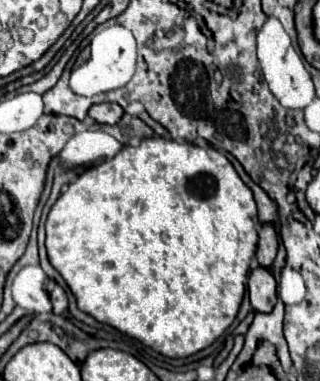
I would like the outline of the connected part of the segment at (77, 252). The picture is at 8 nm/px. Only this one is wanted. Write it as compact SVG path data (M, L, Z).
M144 138L140 142L124 146L112 160L106 160L98 166L88 168L84 174L78 176L78 180L74 180L68 186L68 190L56 200L56 204L48 214L46 248L48 248L50 264L62 274L72 294L76 296L78 308L82 312L90 314L98 322L110 324L116 330L140 340L142 344L150 346L162 356L186 358L190 354L196 354L198 350L208 348L234 322L240 302L244 298L250 262L256 252L256 242L258 242L256 222L258 222L256 202L252 198L250 188L240 180L234 166L220 150L216 148L204 150L204 148L198 148L196 144L164 140L164 138Z

